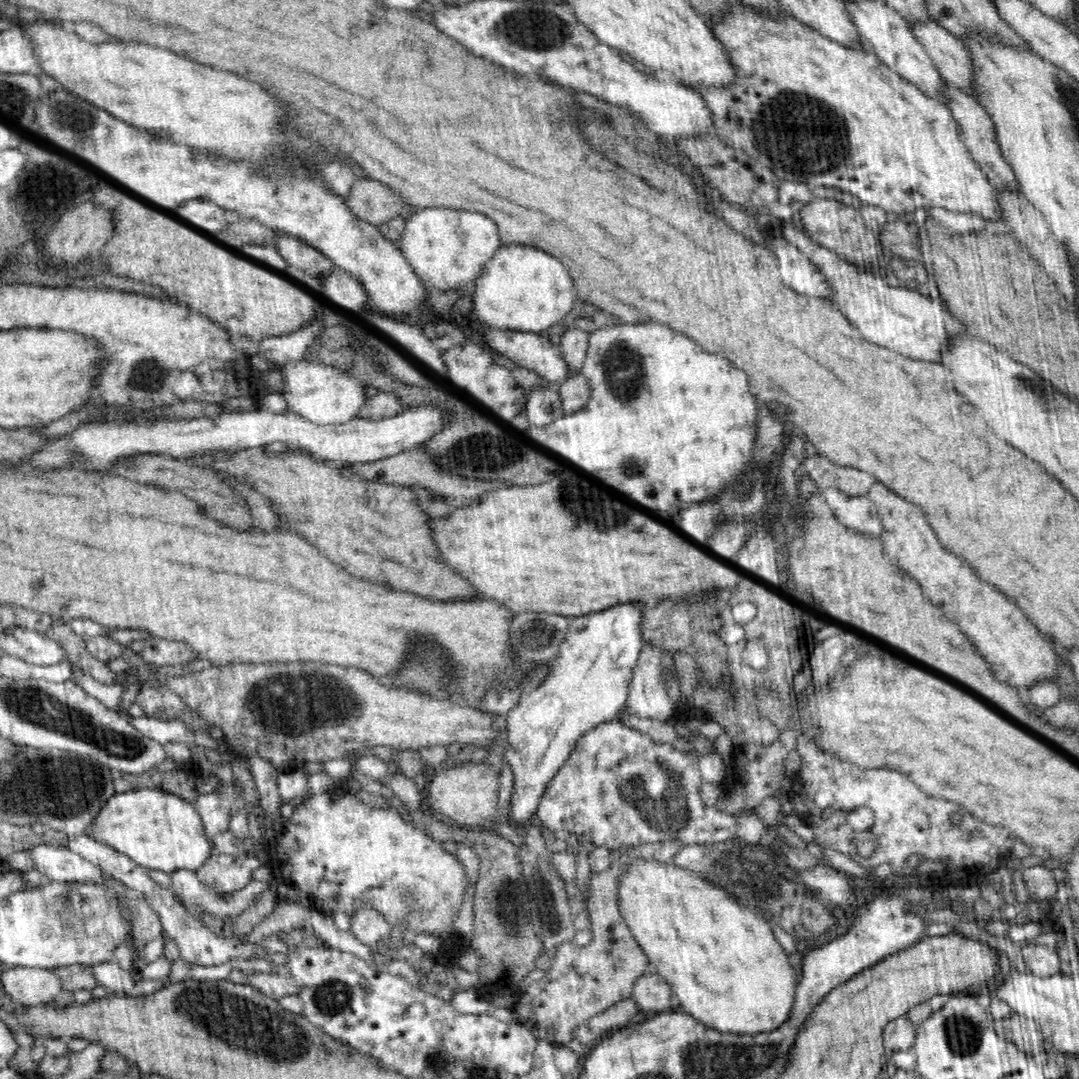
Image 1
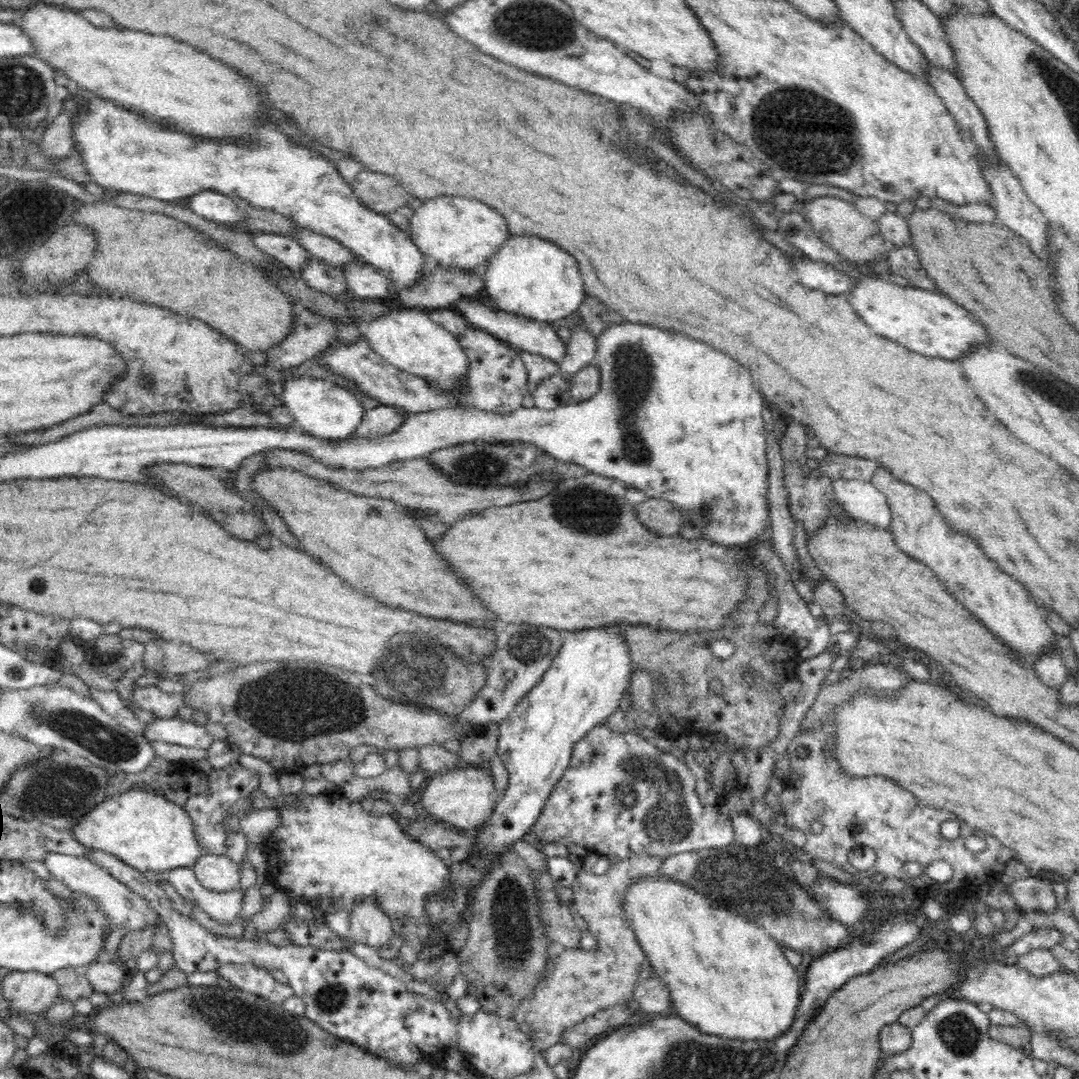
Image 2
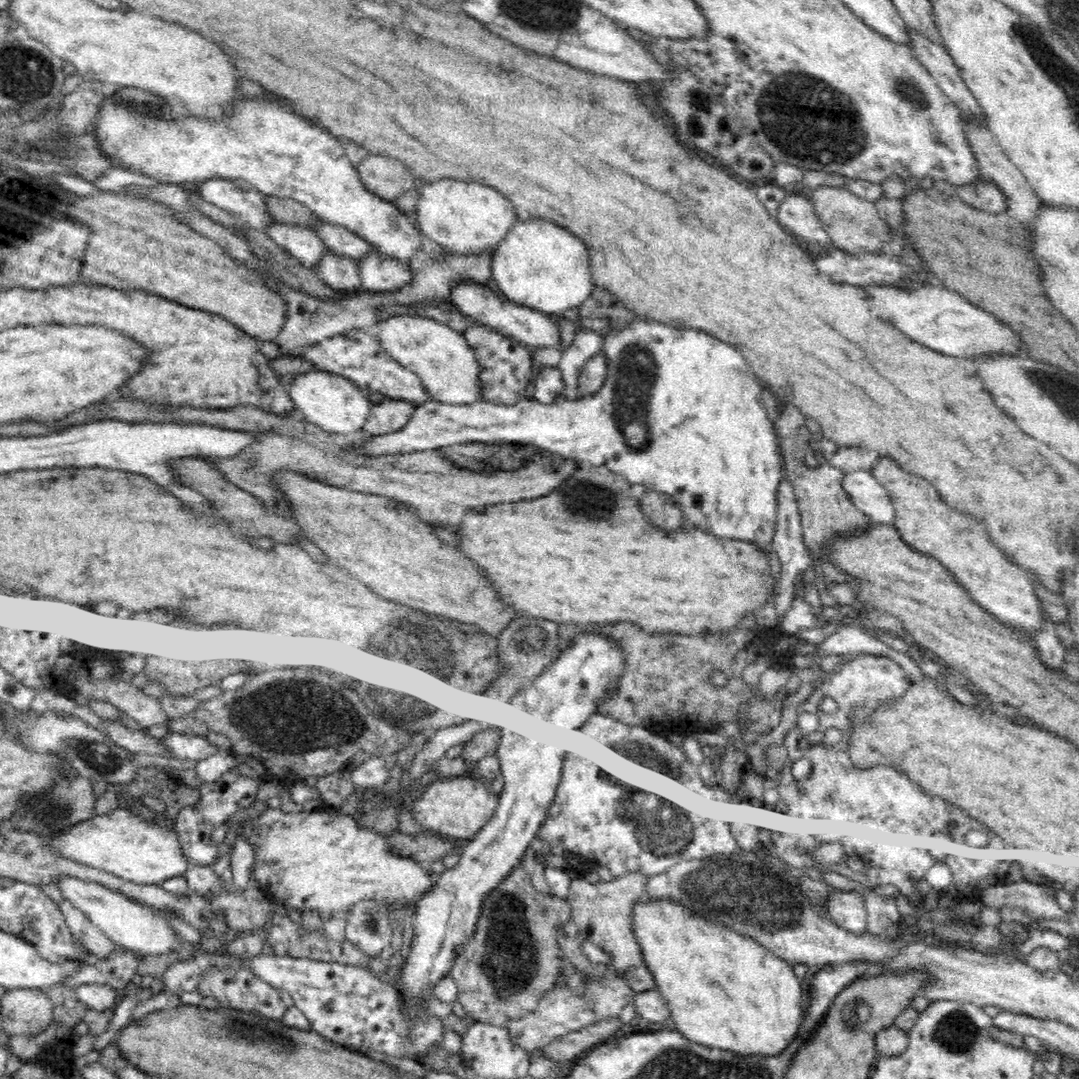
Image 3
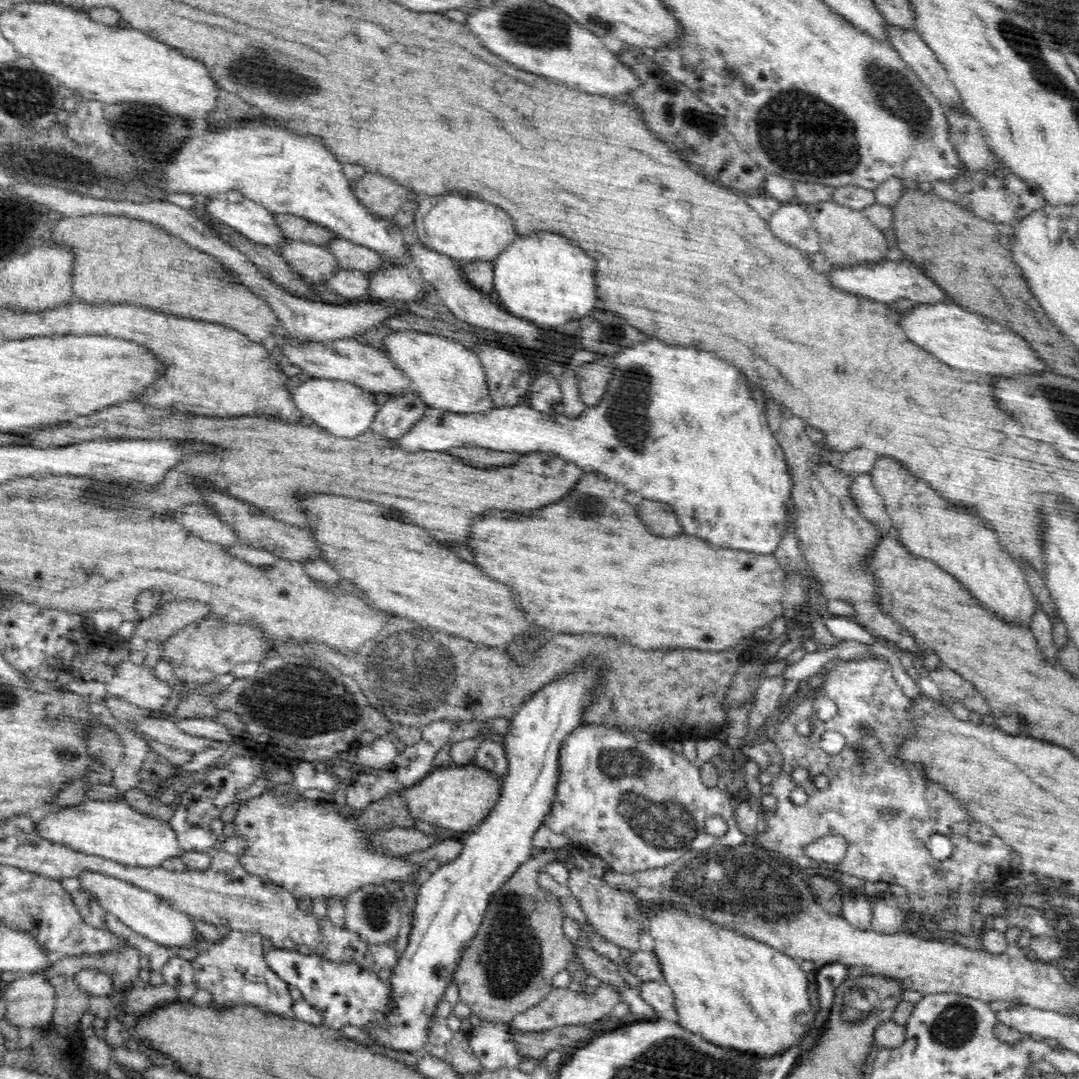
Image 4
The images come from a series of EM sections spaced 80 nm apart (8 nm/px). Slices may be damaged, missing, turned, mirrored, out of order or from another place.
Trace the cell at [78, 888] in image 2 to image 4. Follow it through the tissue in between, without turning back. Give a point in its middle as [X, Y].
[143, 912]

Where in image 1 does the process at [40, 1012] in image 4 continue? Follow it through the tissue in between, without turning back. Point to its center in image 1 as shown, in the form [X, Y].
[29, 986]

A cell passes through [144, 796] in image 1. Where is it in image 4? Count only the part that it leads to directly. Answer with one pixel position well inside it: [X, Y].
[114, 830]

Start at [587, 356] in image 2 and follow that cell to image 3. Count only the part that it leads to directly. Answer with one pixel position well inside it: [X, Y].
[586, 344]

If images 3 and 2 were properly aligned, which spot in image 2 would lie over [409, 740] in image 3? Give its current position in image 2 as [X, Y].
[412, 728]

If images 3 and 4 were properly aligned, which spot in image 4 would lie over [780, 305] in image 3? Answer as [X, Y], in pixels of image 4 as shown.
[777, 317]

